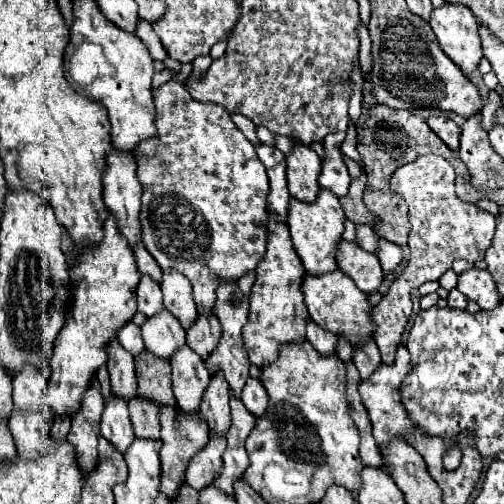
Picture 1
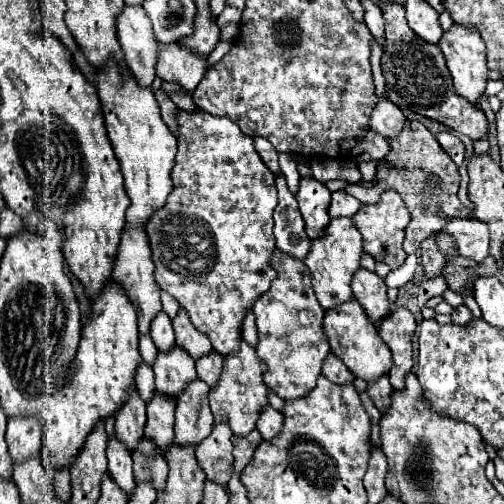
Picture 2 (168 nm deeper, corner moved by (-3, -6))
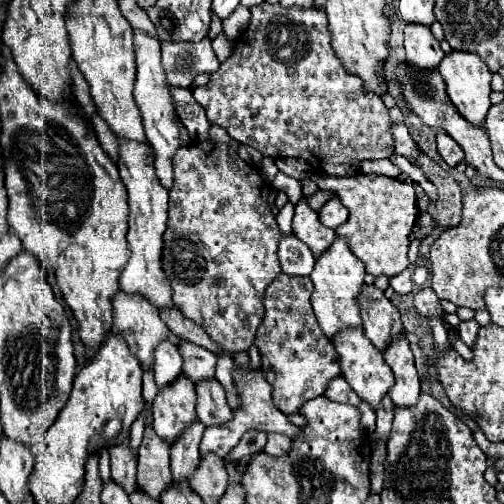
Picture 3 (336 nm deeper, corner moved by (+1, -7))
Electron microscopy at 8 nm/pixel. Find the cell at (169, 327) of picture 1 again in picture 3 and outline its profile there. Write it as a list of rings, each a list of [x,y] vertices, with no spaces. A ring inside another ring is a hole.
[[[185,376],[161,390],[153,402],[153,430],[157,436],[173,444],[197,420],[195,404],[195,386]]]

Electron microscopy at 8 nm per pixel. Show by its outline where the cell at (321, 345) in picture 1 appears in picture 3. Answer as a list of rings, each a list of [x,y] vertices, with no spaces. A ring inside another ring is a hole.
[[[337,376],[337,378],[333,378],[329,382],[329,388],[327,388],[325,396],[329,400],[341,402],[341,404],[351,404],[351,406],[359,406],[361,404],[361,398],[351,390],[351,386],[345,382],[343,376]]]

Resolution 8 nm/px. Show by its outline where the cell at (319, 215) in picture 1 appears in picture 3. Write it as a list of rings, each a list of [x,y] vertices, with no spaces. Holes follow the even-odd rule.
[[[337,236],[337,240],[331,244],[331,248],[317,258],[315,268],[311,272],[311,280],[315,284],[315,290],[311,294],[311,304],[315,310],[315,318],[327,338],[335,338],[339,332],[349,330],[349,328],[361,328],[361,316],[359,316],[359,292],[363,290],[363,276],[365,276],[365,266],[361,264],[359,258],[349,250],[347,242]]]

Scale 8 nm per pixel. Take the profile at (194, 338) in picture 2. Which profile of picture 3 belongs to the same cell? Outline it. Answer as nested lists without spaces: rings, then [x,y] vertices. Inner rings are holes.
[[[185,342],[179,348],[183,356],[183,376],[189,378],[193,384],[199,384],[203,380],[215,378],[215,364],[217,356],[193,342]]]

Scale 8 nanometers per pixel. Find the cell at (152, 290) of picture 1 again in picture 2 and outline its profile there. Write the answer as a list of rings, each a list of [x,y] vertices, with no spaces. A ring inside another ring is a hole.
[[[161,311],[155,317],[155,323],[151,323],[151,331],[149,335],[153,337],[155,345],[159,351],[167,351],[175,345],[175,335],[173,335],[173,327],[171,327],[171,319],[167,317],[165,311]]]

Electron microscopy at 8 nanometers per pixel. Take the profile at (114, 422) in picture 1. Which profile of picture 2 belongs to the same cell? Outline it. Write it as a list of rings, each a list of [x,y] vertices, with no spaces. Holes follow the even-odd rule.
[[[113,435],[109,439],[109,443],[107,443],[107,459],[109,459],[109,473],[115,479],[115,483],[127,495],[131,495],[131,491],[135,487],[131,451],[127,451],[127,447],[123,447],[123,443],[119,443],[119,439],[115,439]]]

